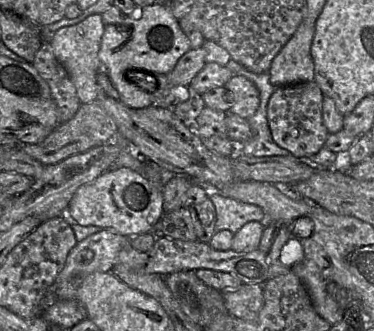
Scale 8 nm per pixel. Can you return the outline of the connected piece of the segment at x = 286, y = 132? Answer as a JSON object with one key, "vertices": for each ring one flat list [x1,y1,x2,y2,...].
{"vertices":[[313,81,277,87,267,106,268,125,275,143,297,159,307,159,325,146,329,134,323,123,323,93]]}

